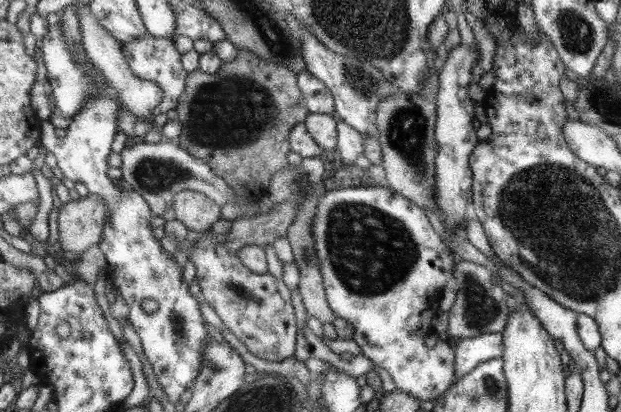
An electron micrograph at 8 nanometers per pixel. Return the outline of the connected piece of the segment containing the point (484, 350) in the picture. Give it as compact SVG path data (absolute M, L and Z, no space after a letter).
M499 332L458 340L454 349L454 378L451 386L461 376L471 372L477 364L500 358L503 351L501 344L502 336Z

